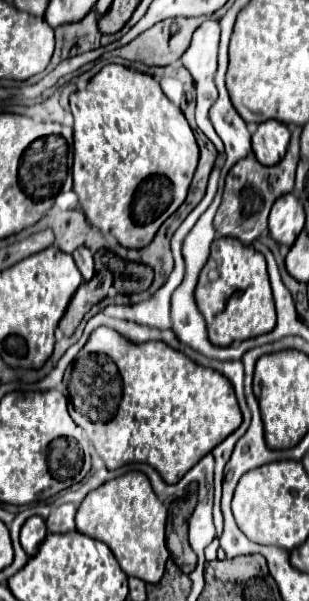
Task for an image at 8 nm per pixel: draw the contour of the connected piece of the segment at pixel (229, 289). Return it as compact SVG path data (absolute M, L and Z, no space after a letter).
M235 239L213 241L211 259L201 271L201 277L195 289L195 299L197 299L197 307L201 309L207 321L209 339L215 345L225 347L225 345L273 331L275 305L273 305L273 293L271 293L265 257L249 245L247 245L247 251L243 253L243 243L221 245L221 241L235 241Z

